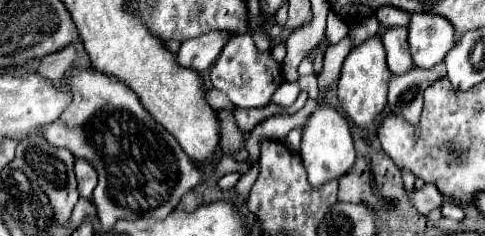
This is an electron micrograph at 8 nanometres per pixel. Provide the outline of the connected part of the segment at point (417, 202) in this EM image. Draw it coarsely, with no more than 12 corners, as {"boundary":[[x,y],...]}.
{"boundary":[[423,185],[407,195],[423,215],[441,207],[441,193],[435,185]]}

